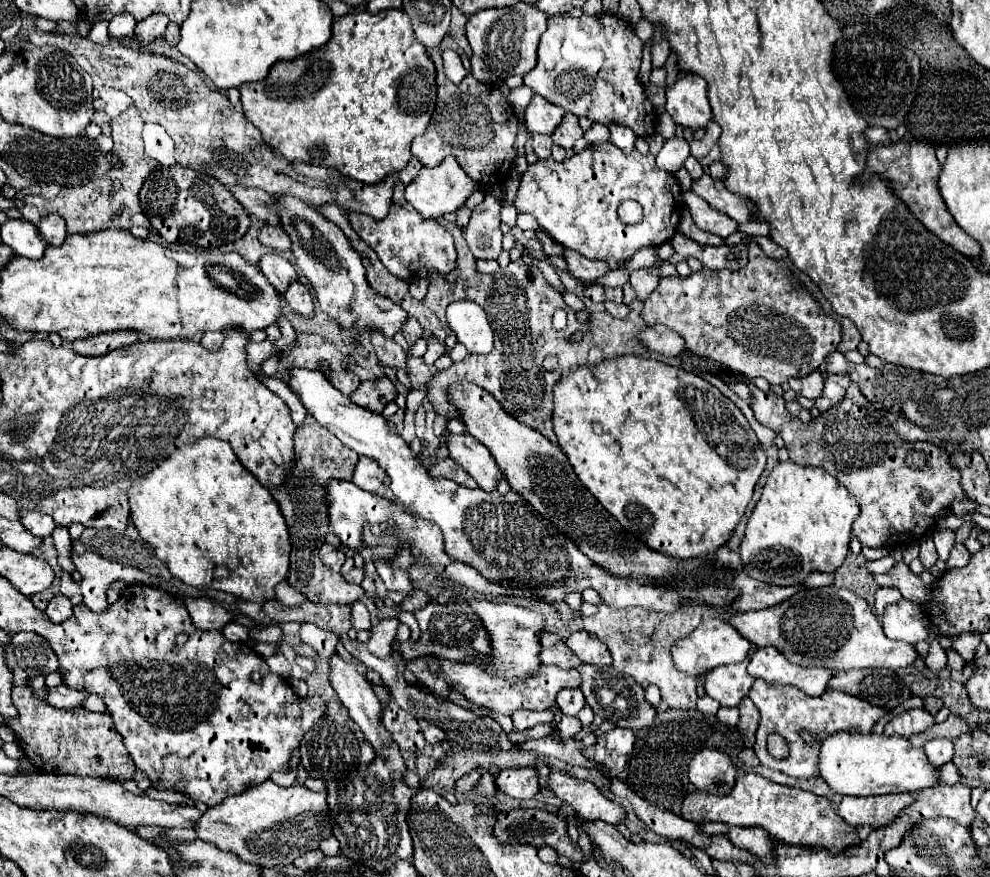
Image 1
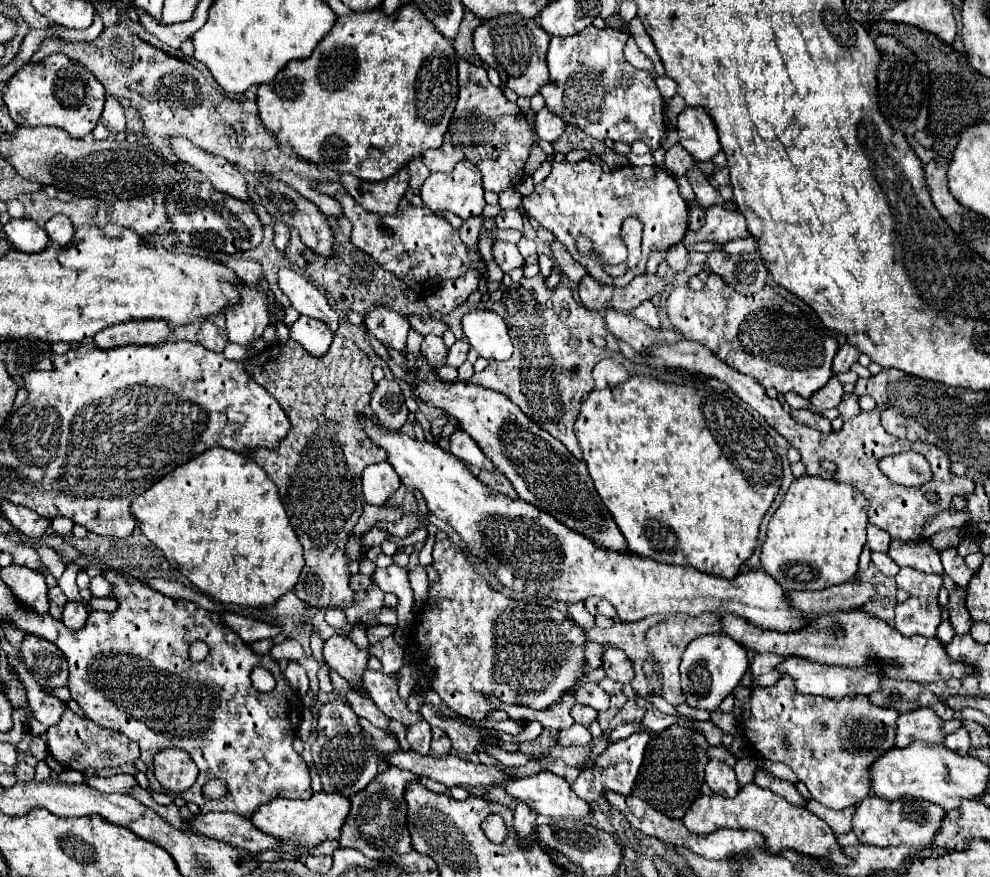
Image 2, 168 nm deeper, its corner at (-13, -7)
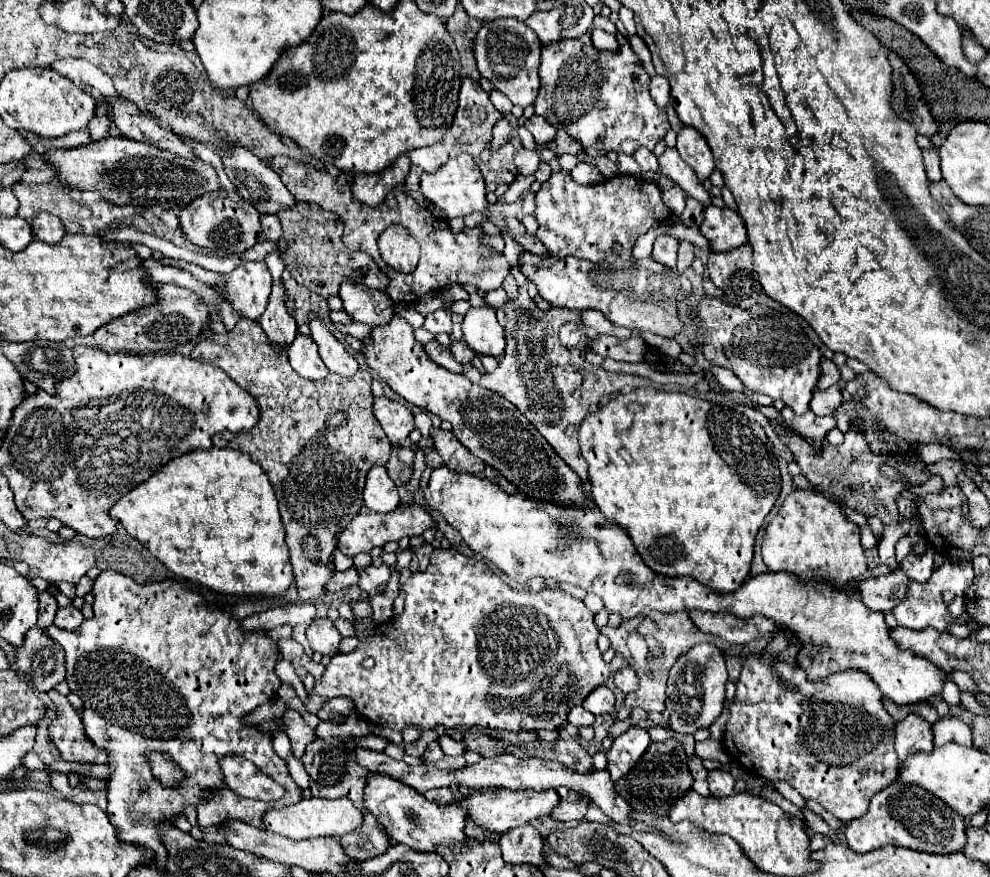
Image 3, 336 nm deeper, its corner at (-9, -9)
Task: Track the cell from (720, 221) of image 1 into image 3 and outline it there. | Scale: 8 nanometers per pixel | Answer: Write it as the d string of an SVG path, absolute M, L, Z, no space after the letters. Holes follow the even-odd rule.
M708 205L700 223L700 233L708 239L712 251L730 251L748 241L742 217L728 207L718 209Z

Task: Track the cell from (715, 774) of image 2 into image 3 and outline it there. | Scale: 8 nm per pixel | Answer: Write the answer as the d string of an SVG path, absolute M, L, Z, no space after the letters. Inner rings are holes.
M714 769L708 773L708 785L710 785L712 795L716 795L716 797L734 795L734 779L730 773L726 773L722 769Z

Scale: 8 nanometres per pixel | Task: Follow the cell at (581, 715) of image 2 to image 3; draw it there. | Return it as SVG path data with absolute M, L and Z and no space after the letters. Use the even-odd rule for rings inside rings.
M576 705L576 707L570 711L568 721L570 721L572 725L576 725L576 727L582 727L582 725L592 725L592 723L594 723L594 715L592 715L592 713L588 713L582 705Z

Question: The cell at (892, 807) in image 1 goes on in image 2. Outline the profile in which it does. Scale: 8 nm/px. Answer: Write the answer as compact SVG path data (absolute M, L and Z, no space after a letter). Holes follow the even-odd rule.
M868 795L860 805L856 807L856 813L852 817L852 829L860 843L876 845L876 847L890 847L890 845L928 845L934 837L934 833L940 827L940 821L944 817L944 809L920 801L920 799L900 799L900 801L886 801L880 797Z

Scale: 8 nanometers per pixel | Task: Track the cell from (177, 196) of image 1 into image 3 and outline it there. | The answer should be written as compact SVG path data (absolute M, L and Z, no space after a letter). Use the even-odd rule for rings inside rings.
M212 191L208 195L202 195L198 199L194 199L188 207L184 207L180 211L180 225L182 231L186 233L186 237L204 247L204 249L212 249L212 251L224 251L224 253L244 253L246 249L254 247L262 237L260 237L260 213L256 211L256 207L252 207L250 203L246 203L244 199L240 199L240 195L236 191L226 193L226 191Z

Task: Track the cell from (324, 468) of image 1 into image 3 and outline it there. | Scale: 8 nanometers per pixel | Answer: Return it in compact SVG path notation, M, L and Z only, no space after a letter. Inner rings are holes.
M242 319L232 331L224 335L200 337L190 357L218 365L234 383L254 395L260 409L258 425L252 427L252 431L216 433L212 437L212 443L214 447L230 449L236 449L236 443L244 443L244 449L266 471L278 499L282 525L286 529L286 545L290 549L298 597L302 601L308 601L324 595L324 585L334 571L332 553L336 549L336 539L362 507L362 489L366 475L374 467L374 463L386 463L390 459L392 445L386 439L380 423L372 415L372 375L360 369L354 379L344 379L338 375L328 375L322 381L300 379L300 375L290 367L286 353L274 353L272 345L266 339L266 333L252 319Z

